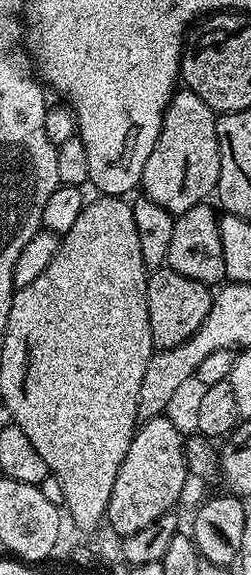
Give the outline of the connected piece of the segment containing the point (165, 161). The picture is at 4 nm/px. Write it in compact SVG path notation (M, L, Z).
M178 88L169 101L159 139L151 155L147 155L140 184L144 196L159 203L168 213L191 211L191 207L214 196L219 179L217 118L218 114L187 88Z

